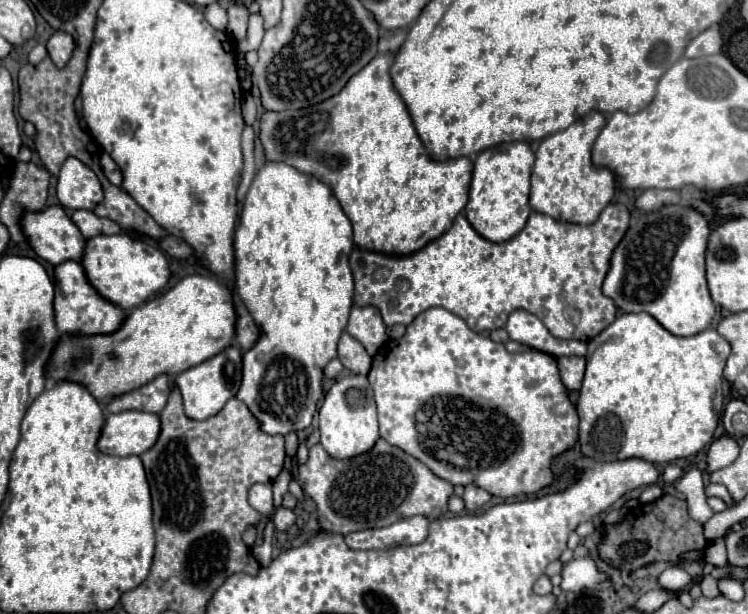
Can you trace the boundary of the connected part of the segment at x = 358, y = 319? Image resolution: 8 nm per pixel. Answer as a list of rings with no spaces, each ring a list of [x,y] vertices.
[[[354,307],[346,331],[364,345],[368,355],[376,355],[378,349],[388,341],[386,325],[376,307]]]

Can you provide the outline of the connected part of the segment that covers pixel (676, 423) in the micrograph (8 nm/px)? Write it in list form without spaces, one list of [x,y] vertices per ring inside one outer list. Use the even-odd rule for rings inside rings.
[[[648,313],[618,315],[612,325],[588,341],[586,375],[576,403],[582,453],[596,461],[638,457],[656,465],[698,453],[712,441],[722,413],[722,371],[728,353],[730,343],[712,327],[692,337],[676,337]]]

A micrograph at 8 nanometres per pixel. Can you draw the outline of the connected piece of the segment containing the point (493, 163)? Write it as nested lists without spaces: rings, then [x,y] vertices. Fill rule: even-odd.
[[[516,141],[500,149],[498,147],[486,149],[474,159],[470,199],[464,207],[464,217],[484,239],[492,243],[504,243],[522,231],[532,213],[528,205],[532,167],[534,153],[524,141]]]

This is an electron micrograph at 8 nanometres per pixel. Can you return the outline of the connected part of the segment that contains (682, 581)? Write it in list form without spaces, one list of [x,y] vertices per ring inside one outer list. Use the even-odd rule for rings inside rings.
[[[678,565],[668,567],[668,569],[662,571],[660,577],[658,577],[658,585],[664,587],[664,589],[672,589],[672,591],[684,589],[684,587],[690,587],[690,585],[696,585],[696,583],[700,583],[700,579],[692,577],[690,573],[686,573],[686,571],[684,571],[682,567],[678,567]]]

